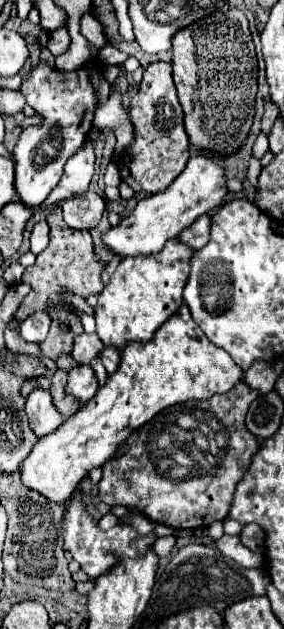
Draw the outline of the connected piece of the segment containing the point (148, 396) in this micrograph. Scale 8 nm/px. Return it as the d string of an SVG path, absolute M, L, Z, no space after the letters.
M183 305L155 331L151 341L127 345L127 349L121 351L119 369L99 387L95 397L55 429L55 433L37 441L21 465L23 485L49 501L67 501L93 467L101 467L109 461L131 431L153 419L161 409L189 399L209 399L215 393L227 393L241 375L243 369L239 369L227 351L219 349L203 335L187 305Z

